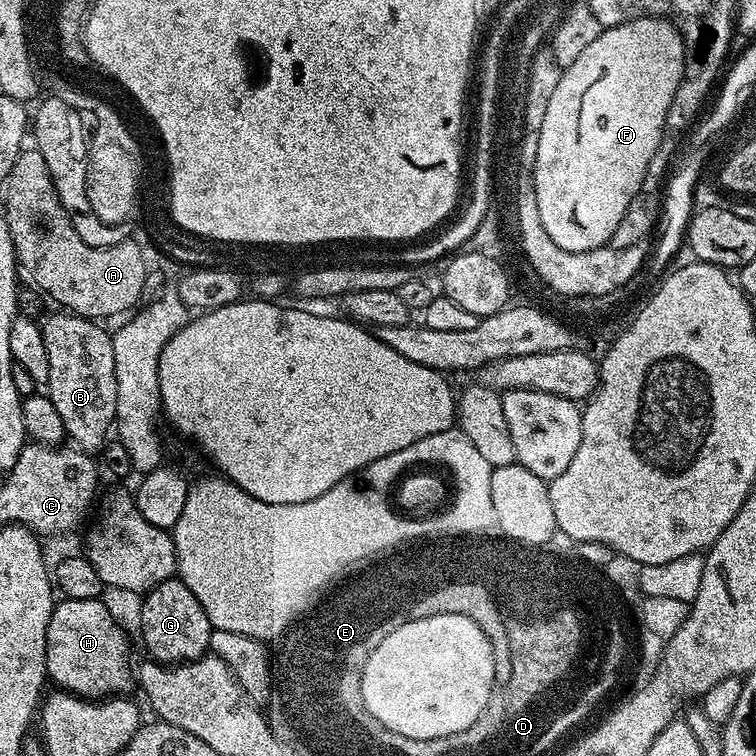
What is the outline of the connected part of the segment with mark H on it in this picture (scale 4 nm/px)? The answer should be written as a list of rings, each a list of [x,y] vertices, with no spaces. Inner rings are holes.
[[[61,599],[53,607],[46,630],[47,679],[51,683],[53,680],[57,689],[89,700],[127,693],[128,683],[134,680],[134,664],[132,668],[128,661],[128,640],[102,601]]]

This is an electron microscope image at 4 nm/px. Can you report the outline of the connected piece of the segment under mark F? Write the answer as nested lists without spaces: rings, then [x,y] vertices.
[[[643,14],[637,16],[635,20],[628,20],[623,24],[614,25],[613,28],[603,29],[601,35],[596,36],[592,43],[582,50],[582,54],[578,54],[570,70],[562,72],[561,80],[555,87],[554,94],[550,96],[550,102],[543,105],[544,117],[540,122],[538,120],[536,162],[535,168],[530,173],[530,181],[536,192],[536,209],[542,218],[542,226],[546,226],[546,234],[550,234],[550,238],[554,238],[554,242],[558,242],[562,250],[585,252],[605,247],[614,232],[618,230],[619,223],[622,222],[623,215],[626,214],[632,200],[637,199],[641,191],[643,176],[649,164],[648,156],[652,156],[652,148],[656,148],[656,136],[660,136],[660,120],[664,120],[664,108],[668,108],[672,88],[676,88],[676,76],[680,76],[680,58],[685,54],[681,29],[671,19],[659,20],[656,16],[659,15]]]

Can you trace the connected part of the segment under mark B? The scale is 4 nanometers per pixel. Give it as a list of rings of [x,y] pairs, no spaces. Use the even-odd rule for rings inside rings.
[[[56,310],[53,316],[39,321],[42,342],[46,342],[46,358],[50,358],[46,395],[62,417],[67,439],[89,454],[103,449],[109,439],[108,430],[110,434],[116,420],[118,389],[112,332],[100,324],[103,323],[87,316],[74,316],[67,310]]]

